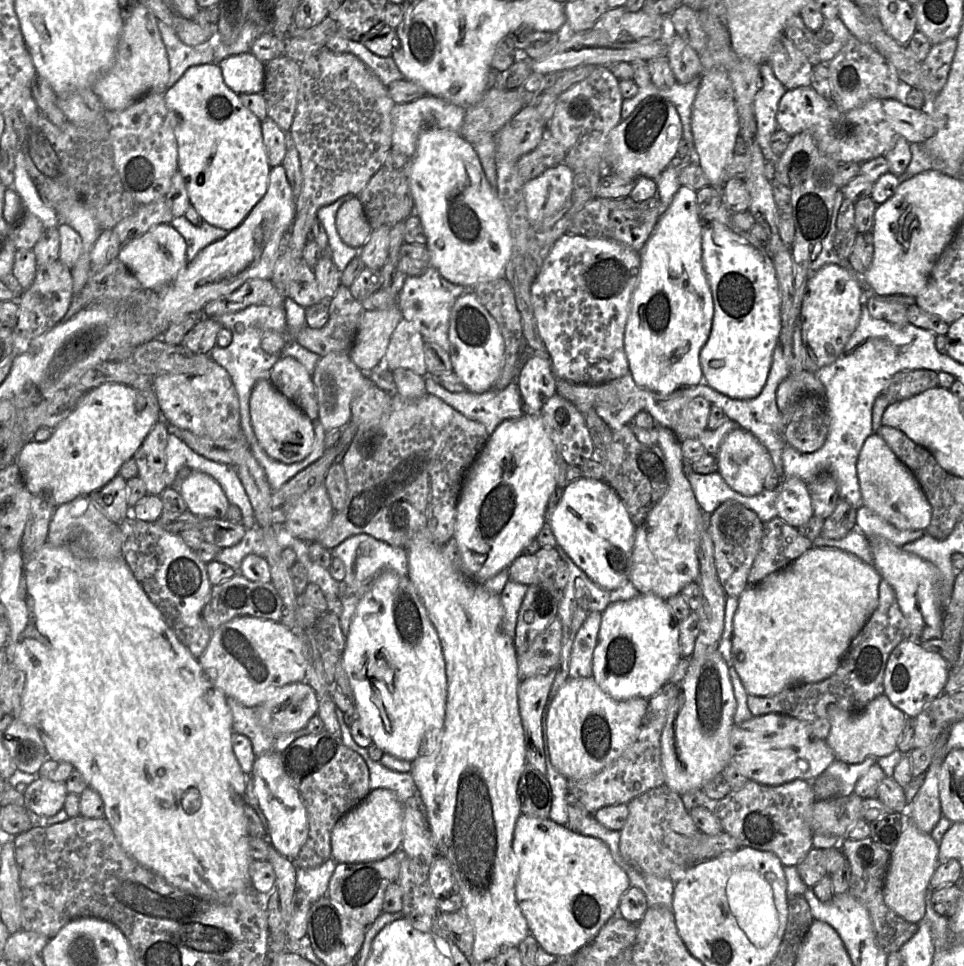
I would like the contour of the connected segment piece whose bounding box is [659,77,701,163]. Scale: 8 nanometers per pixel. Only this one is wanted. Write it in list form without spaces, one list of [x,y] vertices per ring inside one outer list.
[[[697,77],[692,80],[692,83],[681,84],[677,82],[673,86],[661,89],[659,96],[662,96],[670,100],[676,108],[681,125],[682,125],[682,136],[688,142],[690,148],[690,162],[699,163],[698,154],[694,146],[694,138],[692,133],[692,106],[696,97],[701,78]]]

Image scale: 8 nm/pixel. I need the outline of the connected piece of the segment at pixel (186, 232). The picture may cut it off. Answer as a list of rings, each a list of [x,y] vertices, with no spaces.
[[[184,216],[174,218],[170,225],[183,237],[186,244],[186,261],[190,263],[196,255],[203,250],[205,247],[211,245],[214,242],[217,242],[225,238],[229,231],[216,228],[203,222],[201,225],[194,226],[192,225]]]

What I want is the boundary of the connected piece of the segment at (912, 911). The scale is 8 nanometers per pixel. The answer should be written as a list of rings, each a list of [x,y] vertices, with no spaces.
[[[909,818],[896,846],[890,851],[890,861],[884,879],[883,897],[885,904],[897,915],[910,923],[918,923],[926,913],[926,895],[931,878],[940,864],[939,844],[931,833],[920,830]]]

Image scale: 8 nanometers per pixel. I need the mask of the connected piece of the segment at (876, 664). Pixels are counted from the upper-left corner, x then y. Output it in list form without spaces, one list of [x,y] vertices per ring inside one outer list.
[[[881,577],[879,602],[865,626],[852,640],[836,671],[827,679],[815,683],[796,684],[770,696],[747,696],[753,716],[776,713],[805,722],[812,736],[826,740],[830,731],[827,708],[836,704],[850,712],[860,712],[871,700],[884,693],[884,672],[891,652],[902,641],[909,639],[909,626],[900,610],[895,591]]]

